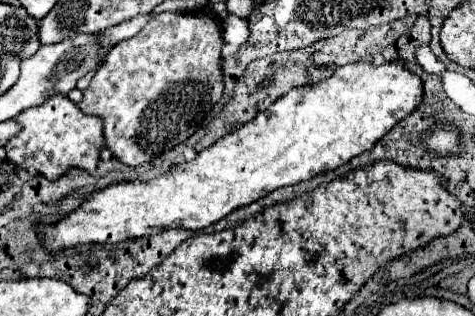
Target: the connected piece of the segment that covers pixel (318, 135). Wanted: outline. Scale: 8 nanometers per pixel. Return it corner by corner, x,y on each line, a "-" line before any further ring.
369,61
343,65
335,71
333,77
325,81
287,91
287,95
279,97
271,109
259,113
253,121
241,125
237,131
203,149
195,161
175,165
169,173
159,175
147,183
113,183
107,189
93,193
79,209
63,217
57,225
43,227
39,237
47,249
59,251
83,243
119,243
135,237
157,235
159,229
171,227
183,227
191,231
205,229
231,211
245,207
279,187
297,185
325,171
333,171
353,157
369,151
383,135
393,129
393,125
405,119
421,103
421,99
421,79
409,73
399,61
383,63
379,67
373,67

